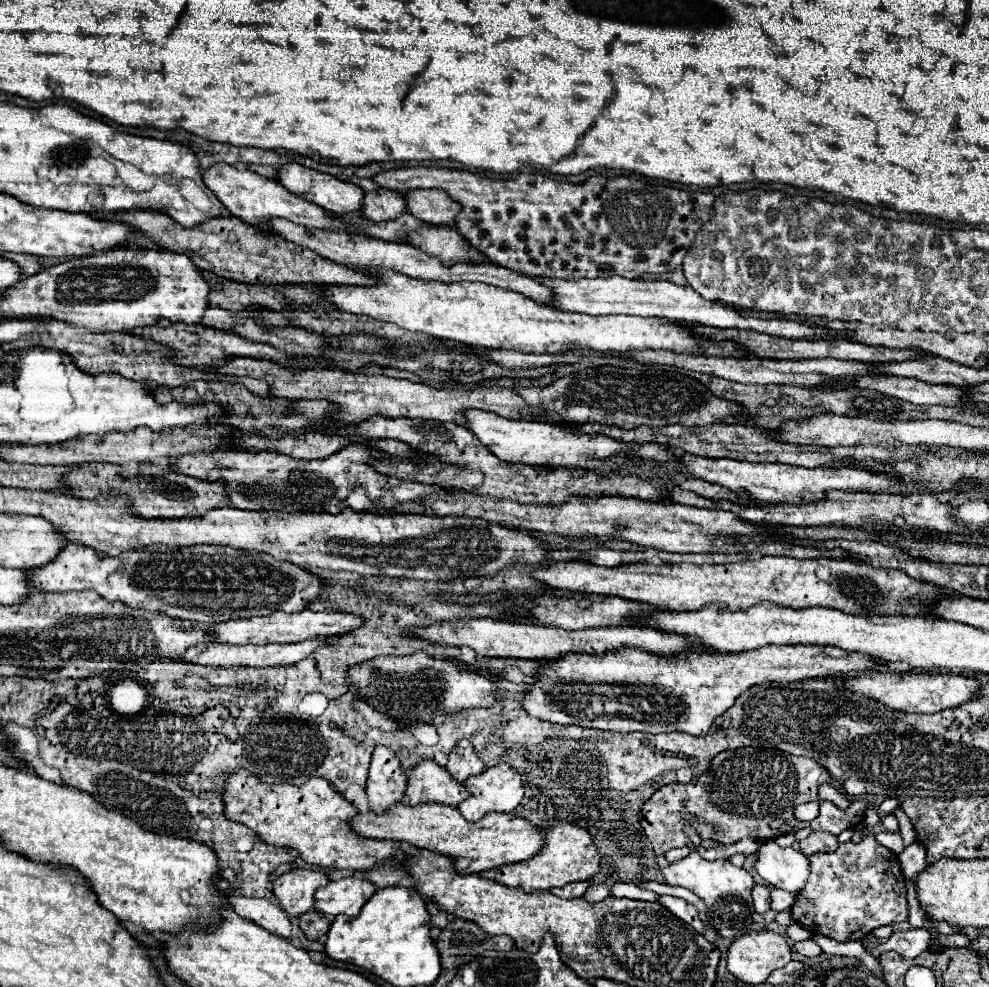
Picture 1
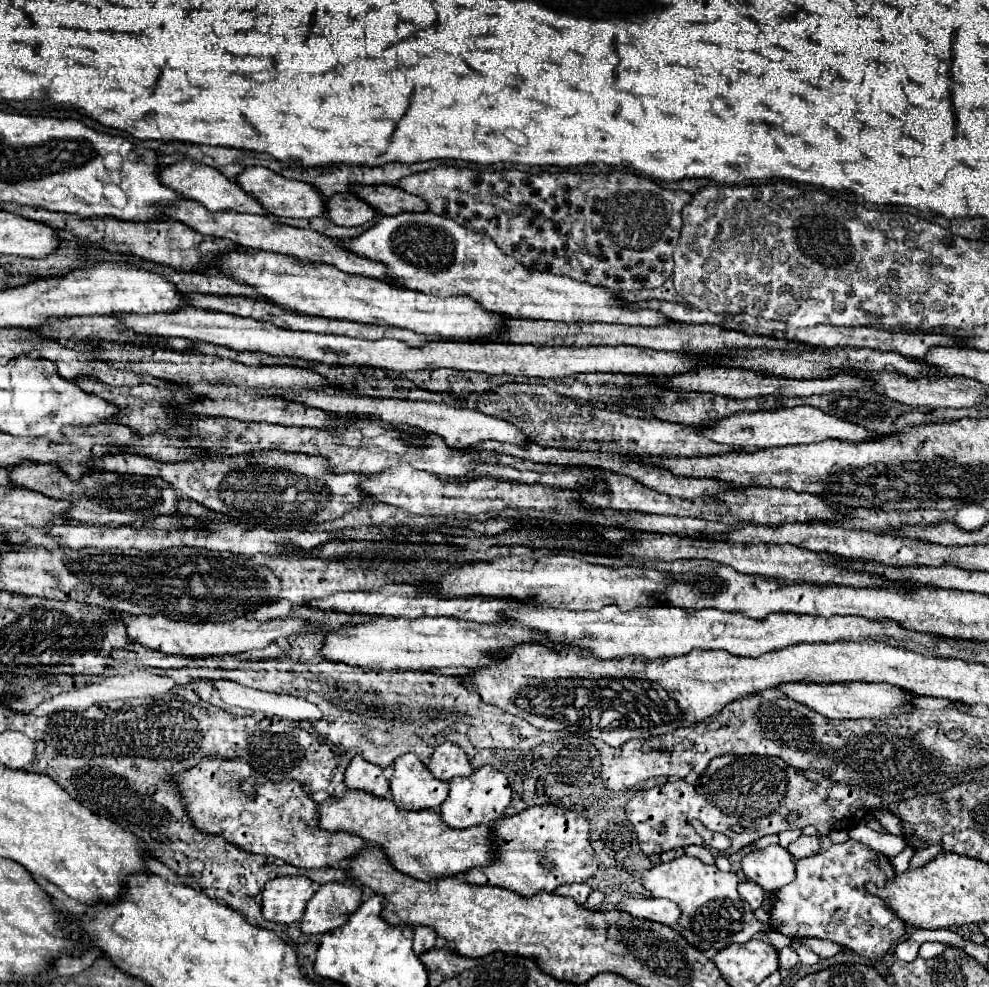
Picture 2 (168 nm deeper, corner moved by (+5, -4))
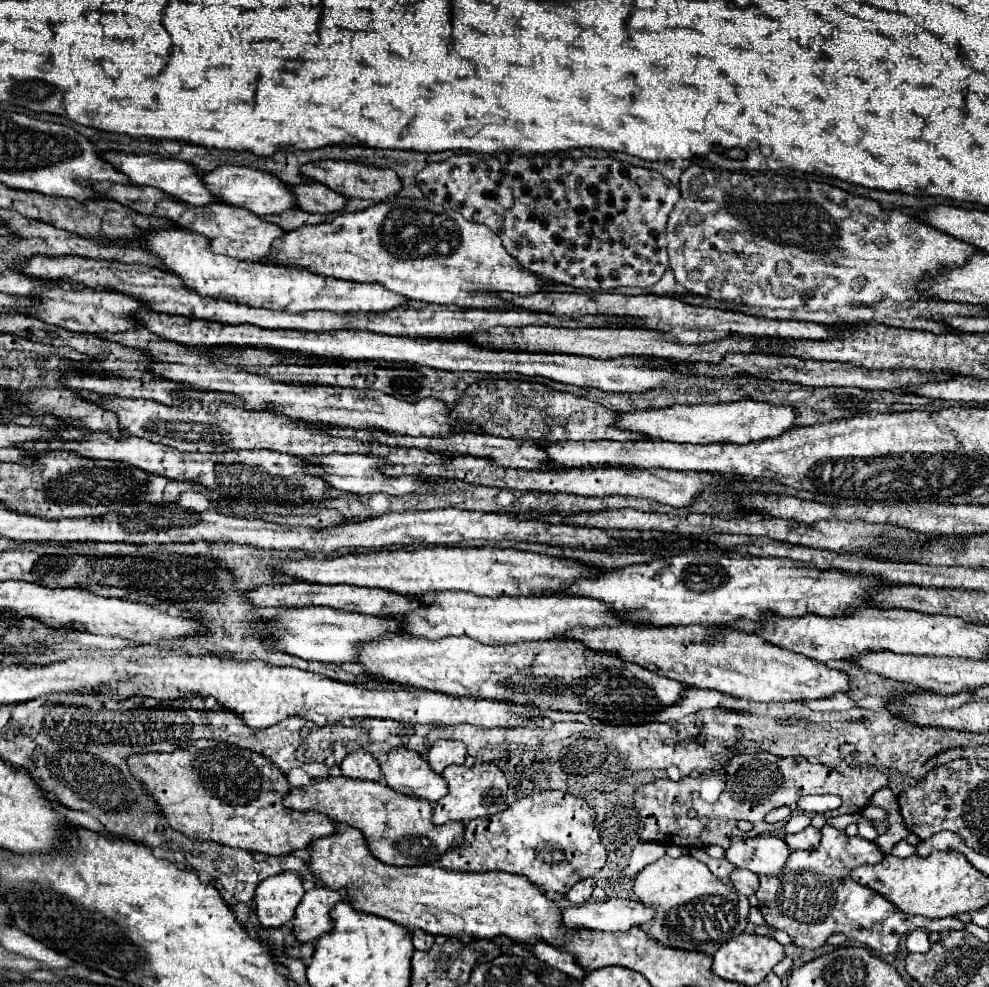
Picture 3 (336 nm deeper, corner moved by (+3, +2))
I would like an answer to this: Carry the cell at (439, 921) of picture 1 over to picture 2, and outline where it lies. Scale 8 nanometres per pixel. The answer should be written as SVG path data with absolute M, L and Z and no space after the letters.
M415 926L413 932L415 932L415 940L413 940L415 954L421 954L427 948L433 948L437 944L437 934L433 932L431 926Z

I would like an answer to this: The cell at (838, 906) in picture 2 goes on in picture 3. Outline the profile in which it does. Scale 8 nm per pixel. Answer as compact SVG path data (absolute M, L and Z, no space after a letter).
M833 826L821 828L823 838L817 850L793 850L783 874L759 876L761 886L755 892L763 920L787 932L799 948L821 948L831 934L843 932L849 940L865 944L877 954L891 954L897 950L901 936L925 928L929 932L941 930L965 930L959 918L927 920L923 916L907 916L887 902L877 892L857 884L849 872L861 864L877 864L883 860L883 852L875 842L861 836L847 836L845 830Z

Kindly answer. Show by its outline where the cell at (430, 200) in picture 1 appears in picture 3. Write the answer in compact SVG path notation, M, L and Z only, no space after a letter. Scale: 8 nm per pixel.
M339 160L311 162L311 164L301 166L301 174L329 186L331 190L335 190L347 198L365 198L365 200L381 202L381 200L387 200L391 196L397 196L401 190L401 180L397 178L397 174L393 170L363 166L363 164L355 164L355 162L339 162Z

